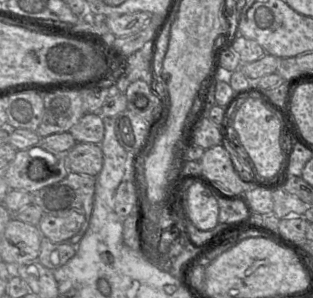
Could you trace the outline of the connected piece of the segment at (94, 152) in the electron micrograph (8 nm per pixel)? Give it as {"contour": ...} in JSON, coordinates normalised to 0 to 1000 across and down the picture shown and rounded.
{"contour":[[[243,480],[214,513],[224,577],[310,591],[329,557],[329,510],[316,483]]]}

